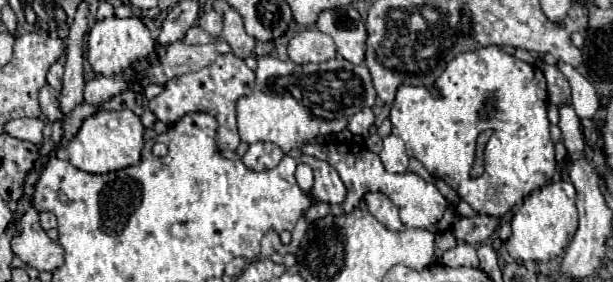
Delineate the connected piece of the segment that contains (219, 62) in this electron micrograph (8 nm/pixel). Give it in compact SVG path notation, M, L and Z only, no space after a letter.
M221 54L217 56L217 60L207 66L201 68L199 72L189 72L179 77L169 80L165 84L165 90L149 100L149 110L167 126L171 126L173 122L177 122L183 114L189 112L207 112L213 114L219 120L219 130L217 130L217 144L219 150L237 150L237 146L241 144L239 132L237 132L237 114L235 114L235 102L247 94L251 94L255 84L255 72L251 68L247 68L247 64L233 56L233 54Z

